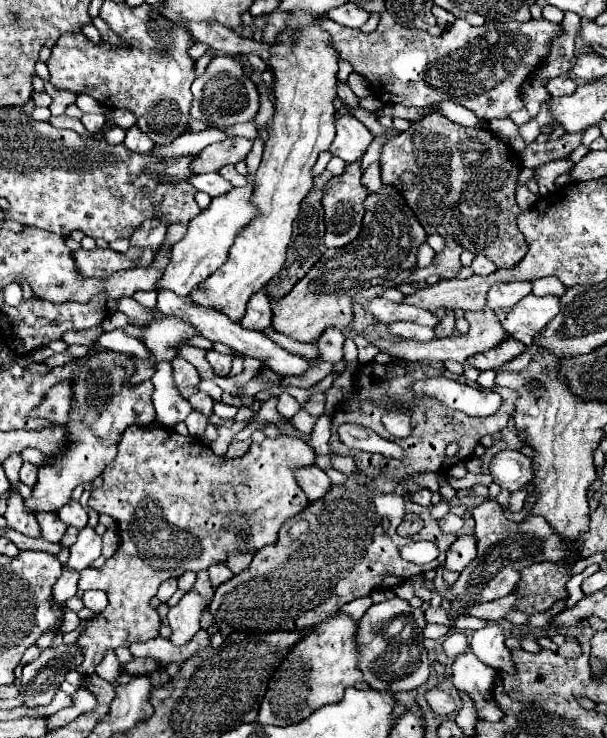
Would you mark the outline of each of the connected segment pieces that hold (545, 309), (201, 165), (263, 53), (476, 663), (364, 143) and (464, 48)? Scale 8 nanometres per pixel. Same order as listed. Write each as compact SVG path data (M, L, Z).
M527 295L511 311L497 311L497 319L511 337L531 345L535 335L559 313L559 297Z
M229 137L225 141L213 143L201 151L201 155L193 161L195 173L209 173L219 171L225 165L235 165L245 161L251 151L251 141L243 137Z
M189 23L189 31L195 37L195 41L207 43L215 53L253 53L269 61L269 45L255 43L253 39L243 39L233 29L225 29L221 23Z
M471 651L459 655L453 663L453 687L465 693L483 721L501 721L501 709L493 701L493 683L497 671L481 663Z
M349 111L337 117L335 127L337 127L337 135L331 143L331 155L343 159L345 163L353 163L361 159L369 143L373 141L373 133L361 121L357 121Z
M383 13L379 27L373 33L363 33L361 29L349 29L329 19L321 21L321 27L331 33L333 47L339 53L341 61L349 61L355 67L355 73L363 75L373 95L383 103L399 103L405 107L425 107L441 101L453 101L471 109L479 119L503 119L513 111L523 109L521 87L549 55L549 45L555 37L561 35L561 25L549 23L545 19L531 19L525 23L507 21L473 27L465 19L455 19L451 29L445 29L439 37L431 37L427 31L417 31L409 27L399 27L391 15Z

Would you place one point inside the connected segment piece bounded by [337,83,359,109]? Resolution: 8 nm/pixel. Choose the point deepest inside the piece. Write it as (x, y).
(343, 91)

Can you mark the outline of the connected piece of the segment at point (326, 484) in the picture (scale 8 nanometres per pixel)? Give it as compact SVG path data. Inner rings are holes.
M315 465L313 467L299 467L299 471L297 471L297 483L305 491L305 495L309 497L309 501L317 501L331 487L331 481L325 475L325 471L321 471Z

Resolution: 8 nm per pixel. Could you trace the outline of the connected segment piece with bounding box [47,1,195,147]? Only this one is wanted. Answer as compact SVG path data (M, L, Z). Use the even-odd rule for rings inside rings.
M105 1L101 19L121 37L121 43L93 43L82 32L64 33L51 49L51 59L47 61L53 87L87 93L111 109L133 111L137 115L135 127L149 135L155 147L171 143L177 135L191 131L189 107L193 95L189 87L195 79L195 61L187 53L193 45L189 31L177 27L177 23L167 23L167 19L157 15L157 9L147 3L129 7L127 3ZM115 49L127 51L129 55L103 55Z

